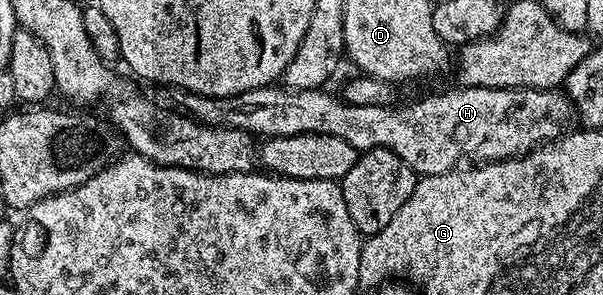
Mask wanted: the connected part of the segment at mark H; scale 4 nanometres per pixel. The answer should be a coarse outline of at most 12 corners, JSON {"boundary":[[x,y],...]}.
{"boundary":[[273,85],[171,92],[211,127],[329,134],[417,176],[514,159],[573,126],[560,89],[466,87],[405,107]]}

